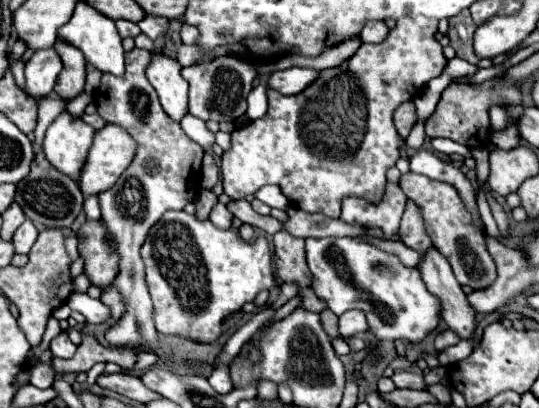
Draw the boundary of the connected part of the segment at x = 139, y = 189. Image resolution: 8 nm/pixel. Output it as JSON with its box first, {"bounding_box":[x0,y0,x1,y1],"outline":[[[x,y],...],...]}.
{"bounding_box":[94,48,204,354],"outline":[[[134,48],[126,52],[126,74],[102,74],[102,84],[96,90],[94,102],[98,106],[98,114],[106,122],[126,128],[138,142],[132,164],[124,170],[112,188],[98,194],[98,200],[102,210],[102,224],[108,236],[114,240],[120,258],[120,270],[112,284],[120,292],[126,306],[122,318],[106,330],[106,340],[114,346],[132,346],[156,354],[160,340],[154,326],[154,306],[144,280],[144,260],[140,256],[140,248],[150,228],[164,216],[164,212],[182,210],[196,198],[194,182],[202,166],[204,150],[200,144],[190,140],[180,124],[160,108],[156,92],[152,92],[152,84],[148,84],[144,76],[144,64],[148,64],[148,50]]]}

